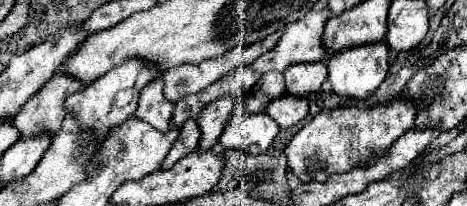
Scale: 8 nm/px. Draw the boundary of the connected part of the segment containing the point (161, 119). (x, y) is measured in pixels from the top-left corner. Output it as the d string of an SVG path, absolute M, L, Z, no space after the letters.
M155 78L153 82L149 82L141 90L139 108L137 108L135 116L145 120L145 122L149 122L157 130L167 132L171 112L173 112L173 102L167 102L167 98L163 96L163 80Z

